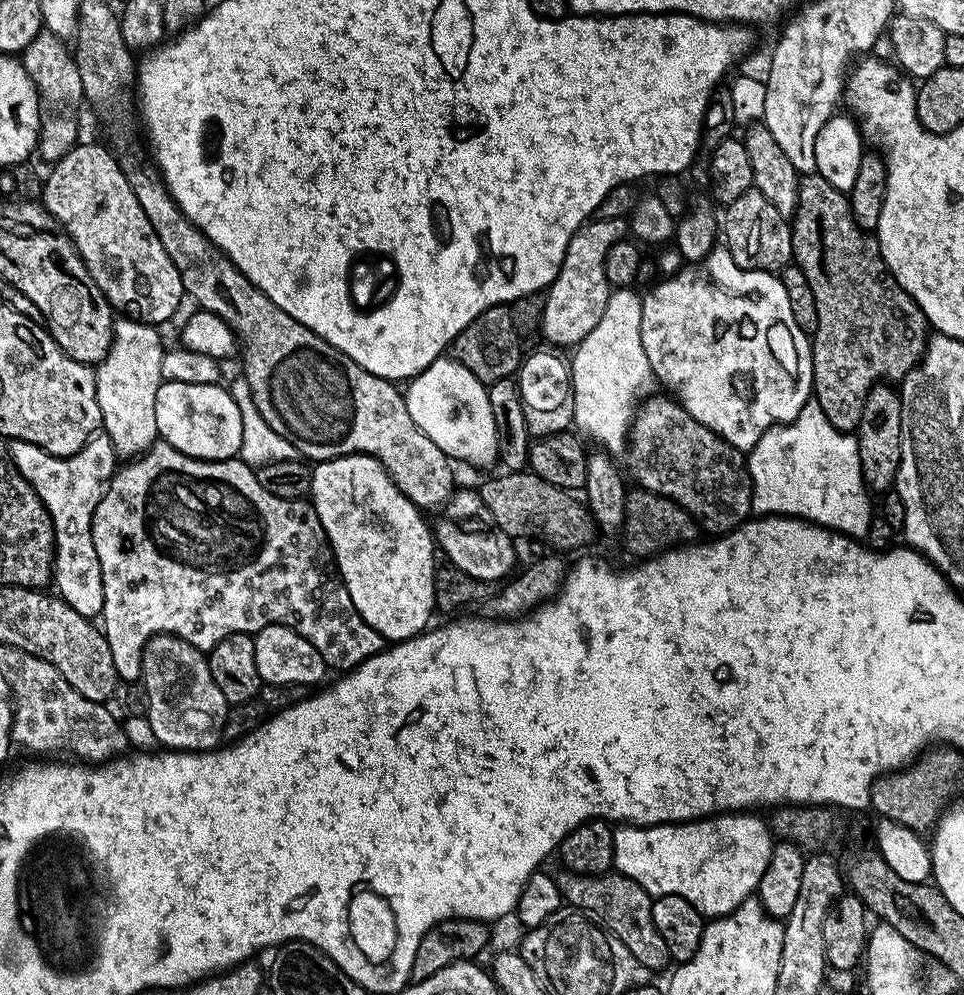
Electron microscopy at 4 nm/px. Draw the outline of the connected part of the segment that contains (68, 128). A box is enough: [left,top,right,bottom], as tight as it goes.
[22,30,84,162]

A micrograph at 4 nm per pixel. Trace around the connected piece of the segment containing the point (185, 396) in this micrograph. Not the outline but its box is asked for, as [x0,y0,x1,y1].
[156,380,242,460]

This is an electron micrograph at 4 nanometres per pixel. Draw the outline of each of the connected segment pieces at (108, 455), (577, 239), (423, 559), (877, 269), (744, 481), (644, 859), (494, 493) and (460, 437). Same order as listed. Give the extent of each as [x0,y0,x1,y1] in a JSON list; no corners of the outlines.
[[7,434,118,618],[540,218,629,349],[310,456,438,642],[790,172,930,433],[626,395,752,534],[612,810,774,917],[478,470,597,554],[404,358,500,468]]

